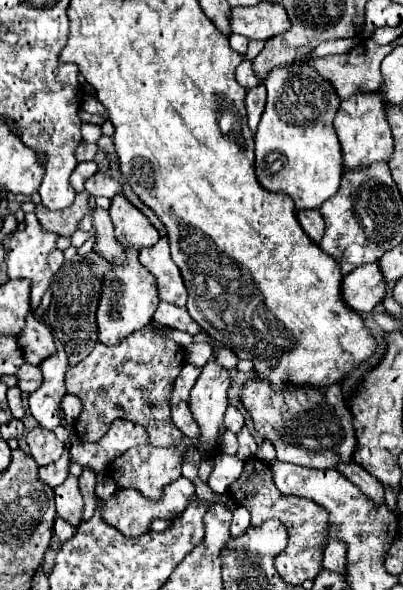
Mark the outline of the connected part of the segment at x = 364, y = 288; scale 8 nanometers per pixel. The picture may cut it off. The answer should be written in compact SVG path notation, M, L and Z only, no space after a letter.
M376 262L352 270L342 280L342 298L356 312L372 312L386 296L386 282Z

